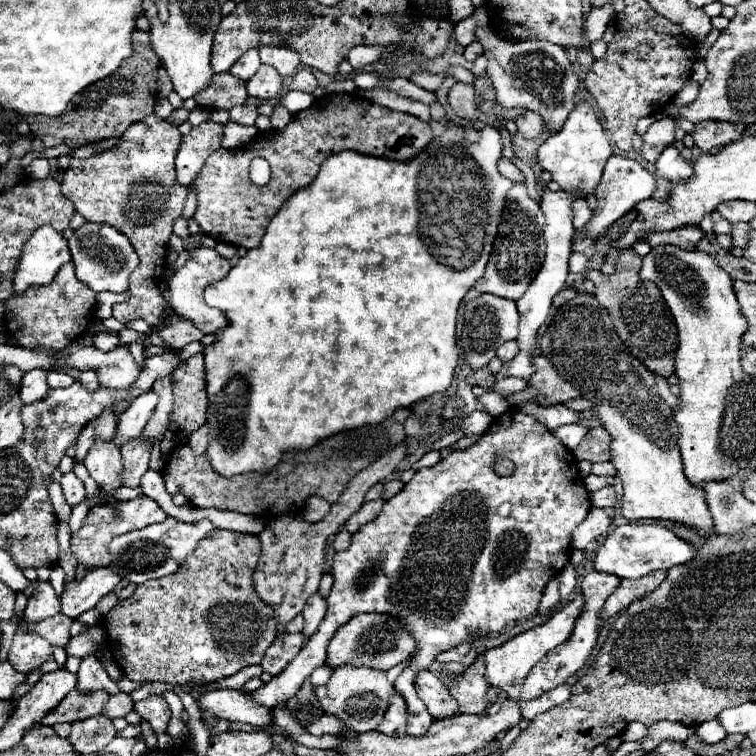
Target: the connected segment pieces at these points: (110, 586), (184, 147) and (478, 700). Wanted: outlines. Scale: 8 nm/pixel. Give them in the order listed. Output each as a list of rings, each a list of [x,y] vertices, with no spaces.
[[[110,568],[92,570],[82,580],[70,582],[60,596],[62,614],[66,614],[74,620],[78,614],[94,608],[96,602],[102,596],[106,596],[108,592],[112,592],[118,582],[120,582],[118,574],[114,574],[114,570],[110,570]]]
[[[202,122],[200,126],[192,128],[190,134],[184,136],[176,154],[176,176],[180,184],[192,184],[192,180],[202,170],[206,158],[220,148],[220,138],[222,124],[216,122]]]
[[[482,654],[476,662],[464,672],[462,680],[450,686],[450,694],[460,704],[460,714],[480,714],[486,710],[486,680],[484,680],[484,658]]]

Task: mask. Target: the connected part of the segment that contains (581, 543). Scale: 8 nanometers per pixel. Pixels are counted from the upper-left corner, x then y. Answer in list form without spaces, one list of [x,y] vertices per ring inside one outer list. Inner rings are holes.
[[[592,508],[590,514],[586,516],[586,522],[582,522],[576,530],[574,530],[574,542],[572,548],[580,548],[584,550],[592,540],[604,536],[610,528],[610,514],[602,508]]]

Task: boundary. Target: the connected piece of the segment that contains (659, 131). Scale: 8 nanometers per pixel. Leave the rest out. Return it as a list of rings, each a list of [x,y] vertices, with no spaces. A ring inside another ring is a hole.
[[[666,116],[662,120],[656,120],[646,134],[642,134],[642,156],[648,160],[648,162],[656,162],[656,158],[660,156],[660,152],[666,148],[666,146],[672,146],[676,142],[674,138],[674,130],[676,130],[676,122]]]

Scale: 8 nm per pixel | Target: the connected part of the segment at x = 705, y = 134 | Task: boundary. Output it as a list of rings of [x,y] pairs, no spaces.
[[[702,122],[694,126],[694,142],[702,152],[714,152],[734,140],[744,136],[746,126],[742,124],[728,124],[728,122]]]

